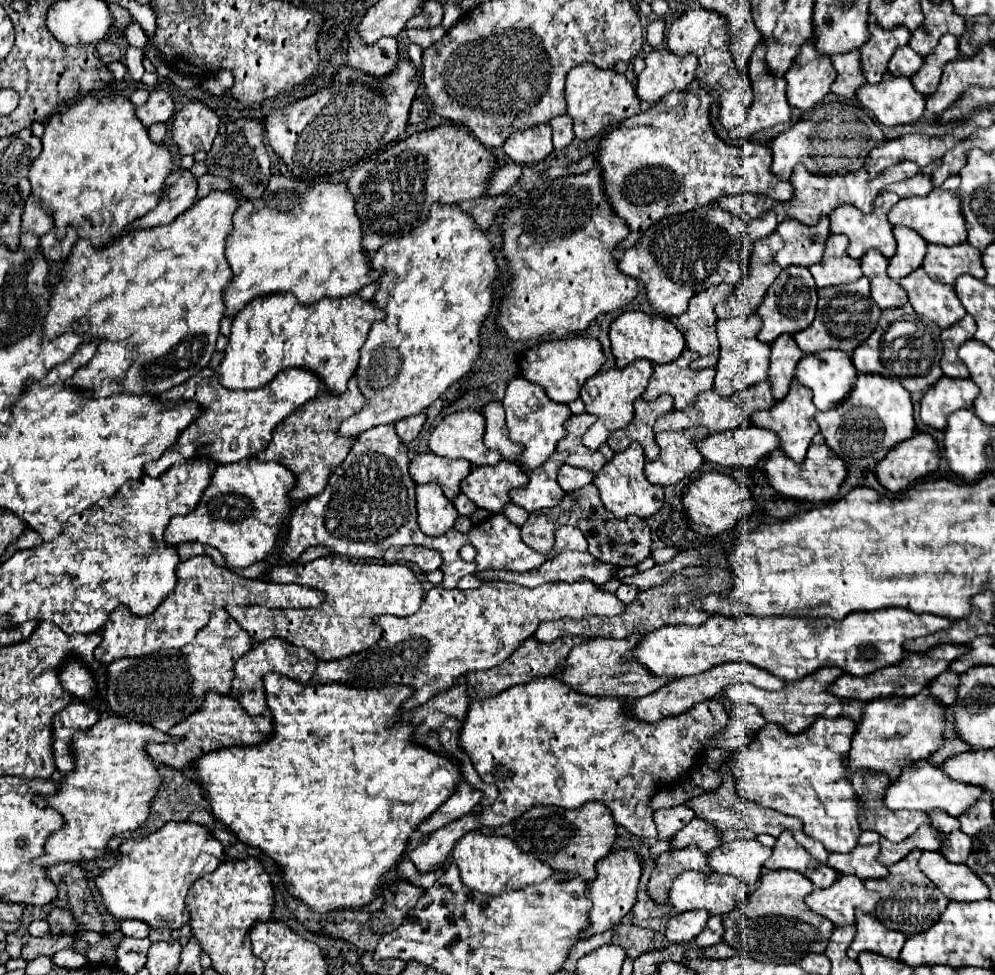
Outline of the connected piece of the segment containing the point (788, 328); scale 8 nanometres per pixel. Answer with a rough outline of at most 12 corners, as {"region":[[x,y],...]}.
{"region":[[808,267],[782,269],[758,309],[758,339],[806,329],[816,315]]}

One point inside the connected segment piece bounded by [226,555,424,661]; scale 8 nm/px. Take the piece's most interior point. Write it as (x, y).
(355, 592)

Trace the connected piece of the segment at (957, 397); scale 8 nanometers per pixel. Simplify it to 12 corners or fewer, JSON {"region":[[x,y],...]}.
{"region":[[942,377],[924,393],[920,417],[944,429],[956,409],[972,409],[972,379]]}

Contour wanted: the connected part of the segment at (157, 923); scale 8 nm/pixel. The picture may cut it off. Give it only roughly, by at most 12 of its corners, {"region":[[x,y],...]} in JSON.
{"region":[[168,823],[120,845],[96,877],[108,913],[188,923],[194,879],[228,857],[210,831]]}

